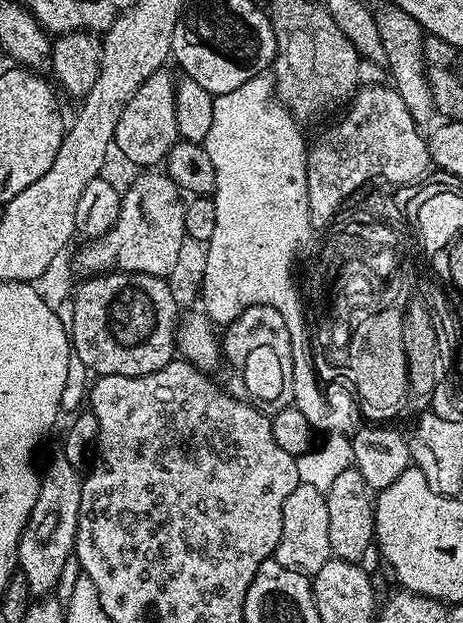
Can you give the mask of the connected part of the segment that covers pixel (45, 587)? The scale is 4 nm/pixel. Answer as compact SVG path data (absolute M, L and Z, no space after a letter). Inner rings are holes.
M63 454L41 472L37 502L29 514L29 522L19 539L18 571L27 579L27 586L35 598L43 598L54 593L65 562L75 551L79 507L83 481L81 472L69 464Z

